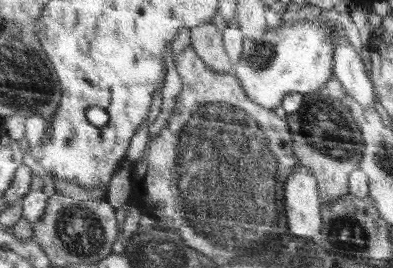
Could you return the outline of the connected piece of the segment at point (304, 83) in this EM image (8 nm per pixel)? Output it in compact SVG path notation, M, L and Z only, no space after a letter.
M298 20L269 29L258 39L245 37L243 57L232 65L231 72L243 83L252 101L270 110L280 108L288 94L323 91L326 82L335 74L336 38L330 26L331 23L319 20Z

